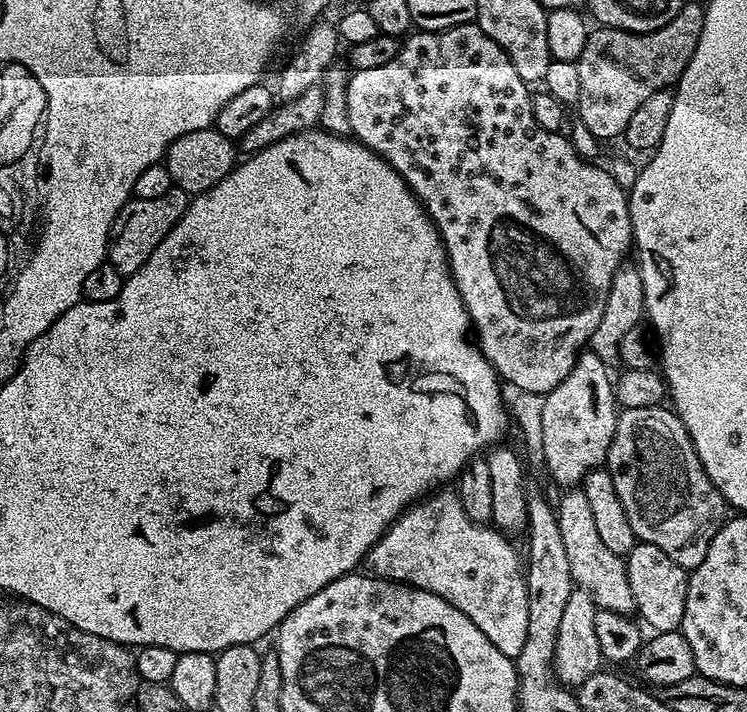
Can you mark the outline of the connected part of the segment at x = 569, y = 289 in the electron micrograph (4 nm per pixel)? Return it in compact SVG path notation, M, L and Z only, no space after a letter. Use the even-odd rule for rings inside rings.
M475 22L459 24L457 28L450 28L446 32L417 31L401 43L398 54L394 54L386 66L356 72L348 82L348 117L352 127L351 135L371 152L377 152L402 177L438 230L444 252L448 256L448 268L452 271L458 294L468 311L478 347L496 369L497 376L501 381L514 383L534 394L542 395L554 390L570 374L578 353L591 341L598 322L602 322L602 310L606 310L610 282L614 282L614 274L625 263L624 255L628 248L630 252L633 247L628 192L615 180L607 167L595 168L598 167L595 163L581 160L567 135L547 132L538 126L529 85L518 78L514 62L510 62L498 42L489 38Z

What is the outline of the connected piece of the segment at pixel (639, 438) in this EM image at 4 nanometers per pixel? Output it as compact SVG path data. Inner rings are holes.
M659 404L623 409L617 415L606 467L637 541L658 546L678 566L698 567L726 519L726 505L704 472L694 442L675 411Z

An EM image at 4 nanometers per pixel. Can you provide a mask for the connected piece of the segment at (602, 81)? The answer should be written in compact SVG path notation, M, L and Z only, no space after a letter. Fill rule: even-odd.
M685 2L679 14L666 26L653 32L627 32L621 28L596 26L586 38L581 56L574 63L582 85L578 119L597 140L607 142L623 137L626 122L634 110L663 88L672 88L694 58L694 50L702 38L705 5Z

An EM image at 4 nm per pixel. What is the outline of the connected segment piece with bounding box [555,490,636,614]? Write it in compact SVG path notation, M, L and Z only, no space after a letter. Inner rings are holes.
M583 490L564 492L560 504L555 505L558 518L558 530L562 530L562 542L566 545L566 554L570 558L570 574L572 583L577 588L586 590L597 608L614 610L625 614L636 607L634 594L630 594L630 582L626 578L625 557L614 554L602 542L594 523L590 502Z

